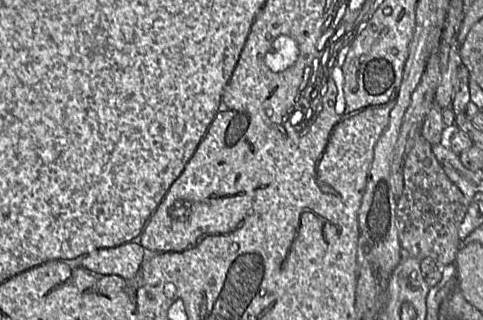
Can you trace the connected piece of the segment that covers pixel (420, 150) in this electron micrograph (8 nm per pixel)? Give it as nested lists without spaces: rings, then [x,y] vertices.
[[[420,134],[416,135],[407,156],[404,189],[396,204],[396,222],[402,257],[412,256],[420,261],[433,259],[438,267],[455,266],[456,255],[462,245],[458,228],[466,213],[466,199],[448,178],[432,152],[432,145]]]

